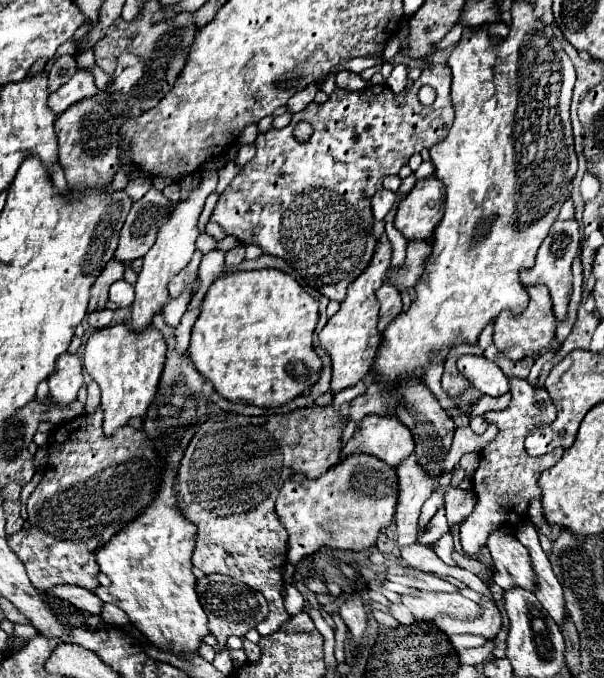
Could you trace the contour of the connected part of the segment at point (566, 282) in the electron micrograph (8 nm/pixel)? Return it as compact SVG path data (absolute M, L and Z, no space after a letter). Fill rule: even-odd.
M566 220L566 222L556 222L548 234L548 238L542 242L536 264L530 270L520 272L520 282L524 286L534 286L534 284L544 284L550 290L552 296L552 310L558 322L562 322L568 316L568 304L570 304L570 294L572 294L572 260L576 258L580 250L580 226L576 220Z

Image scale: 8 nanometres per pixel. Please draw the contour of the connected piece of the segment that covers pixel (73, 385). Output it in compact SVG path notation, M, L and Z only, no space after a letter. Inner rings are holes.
M64 352L56 362L56 370L50 374L48 384L50 384L50 396L60 406L74 402L80 386L84 384L84 372L82 372L80 356Z

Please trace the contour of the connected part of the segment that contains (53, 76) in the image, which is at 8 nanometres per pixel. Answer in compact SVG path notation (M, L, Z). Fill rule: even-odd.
M60 56L48 74L48 90L54 92L58 86L68 82L68 78L72 78L72 74L76 74L76 70L78 68L76 68L74 56Z

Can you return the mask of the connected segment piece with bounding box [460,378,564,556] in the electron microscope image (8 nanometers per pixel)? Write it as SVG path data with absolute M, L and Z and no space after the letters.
M510 378L510 394L512 394L512 402L508 404L506 410L484 414L484 420L488 424L498 426L498 434L492 442L486 444L486 448L480 454L480 466L472 478L478 504L474 512L460 526L460 544L468 556L476 556L480 546L486 544L488 534L498 526L506 526L506 524L510 526L526 520L530 500L542 496L542 490L538 486L540 474L546 468L552 468L564 454L562 448L556 448L540 458L532 458L524 448L524 440L534 426L550 424L556 418L556 408L552 406L548 392L544 388L528 384L528 380Z

